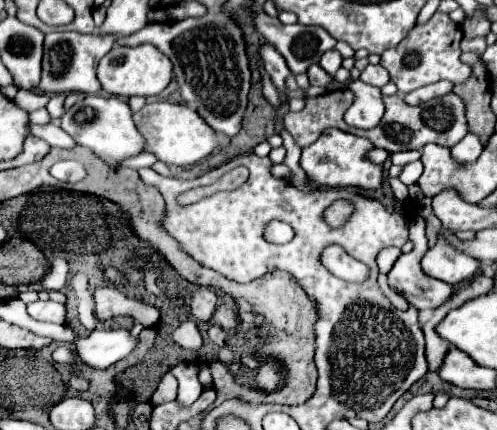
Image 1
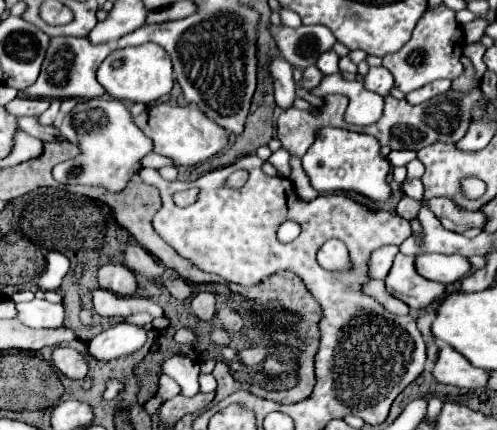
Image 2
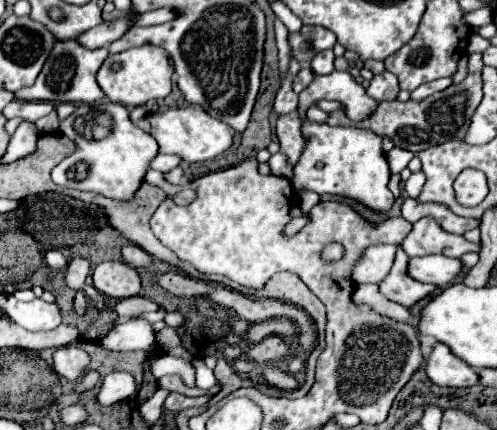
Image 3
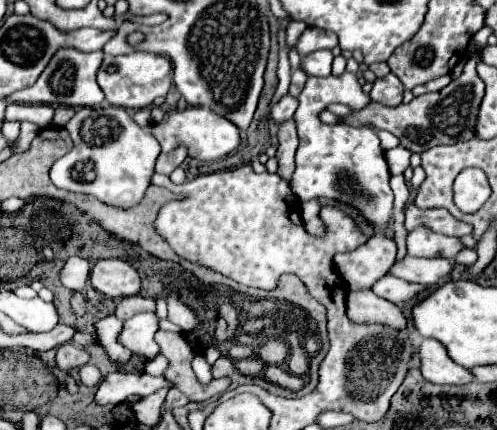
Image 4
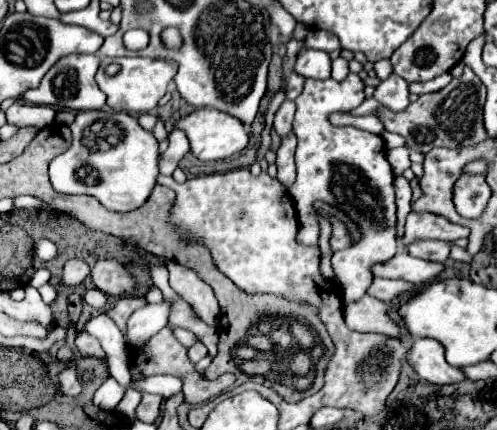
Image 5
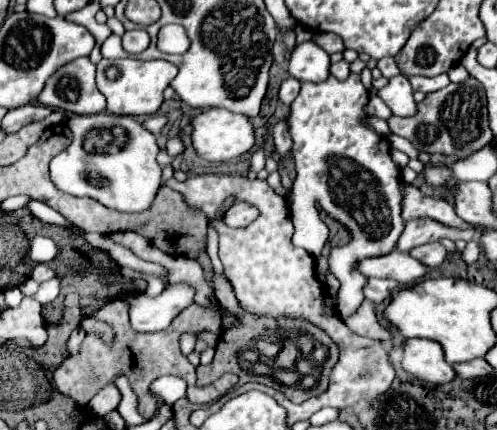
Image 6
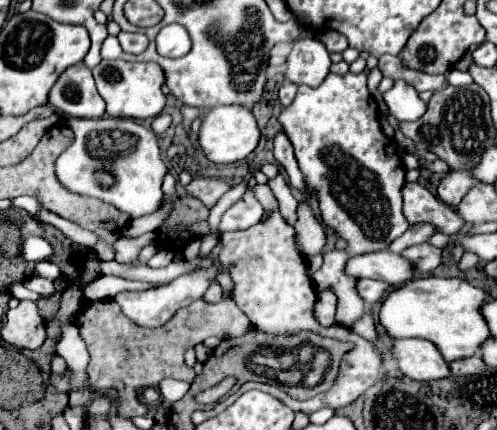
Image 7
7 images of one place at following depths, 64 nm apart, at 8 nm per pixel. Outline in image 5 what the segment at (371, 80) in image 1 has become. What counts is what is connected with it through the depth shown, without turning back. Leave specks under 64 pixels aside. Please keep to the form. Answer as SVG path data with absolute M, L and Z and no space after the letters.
M396 74L380 82L380 86L376 86L376 92L374 92L374 98L392 112L402 112L404 108L408 108L410 104L408 96L410 96L408 82Z

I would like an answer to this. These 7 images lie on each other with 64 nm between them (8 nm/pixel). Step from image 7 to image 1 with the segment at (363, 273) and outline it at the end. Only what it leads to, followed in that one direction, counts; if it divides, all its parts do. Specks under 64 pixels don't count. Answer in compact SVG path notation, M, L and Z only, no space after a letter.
M442 240L422 256L422 270L428 276L448 284L458 284L472 278L478 268L480 264L476 258L454 250Z

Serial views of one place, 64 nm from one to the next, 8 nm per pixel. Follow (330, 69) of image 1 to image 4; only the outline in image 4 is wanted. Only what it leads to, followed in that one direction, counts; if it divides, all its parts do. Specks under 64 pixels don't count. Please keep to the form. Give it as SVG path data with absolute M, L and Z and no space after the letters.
M316 50L310 52L308 56L302 58L300 68L308 76L330 76L330 66L332 66L332 52L330 50Z

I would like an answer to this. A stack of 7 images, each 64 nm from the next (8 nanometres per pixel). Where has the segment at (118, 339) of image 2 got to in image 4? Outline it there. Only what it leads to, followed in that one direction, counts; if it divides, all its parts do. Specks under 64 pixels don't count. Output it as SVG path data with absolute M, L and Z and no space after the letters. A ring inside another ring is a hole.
M140 312L136 316L132 316L130 320L124 322L128 326L128 336L126 332L120 334L120 342L132 350L134 354L142 354L148 360L154 358L159 353L159 347L154 340L160 318L156 312ZM132 334L132 336L130 336Z

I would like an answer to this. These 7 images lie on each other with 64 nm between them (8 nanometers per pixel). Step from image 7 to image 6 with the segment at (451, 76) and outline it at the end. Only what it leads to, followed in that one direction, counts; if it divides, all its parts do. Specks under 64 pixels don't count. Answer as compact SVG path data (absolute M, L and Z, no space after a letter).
M457 64L454 68L451 68L447 74L450 81L456 84L463 84L469 77L467 70L461 64Z

